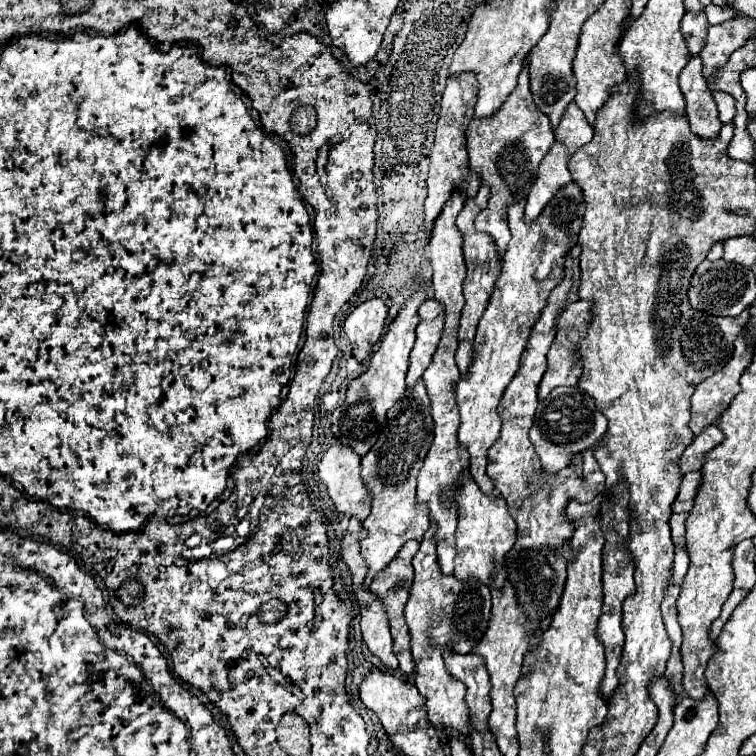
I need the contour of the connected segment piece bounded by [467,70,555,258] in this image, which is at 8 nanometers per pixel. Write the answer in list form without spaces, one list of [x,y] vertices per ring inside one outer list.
[[[521,70],[517,88],[495,116],[483,120],[473,118],[467,128],[469,170],[479,174],[481,186],[487,186],[491,190],[487,208],[477,216],[475,228],[479,232],[489,234],[495,240],[499,258],[505,254],[505,248],[511,240],[509,226],[507,226],[507,208],[527,198],[529,188],[535,182],[537,166],[551,150],[553,142],[555,142],[555,134],[549,126],[549,118],[545,118],[545,114],[541,114],[537,106],[533,106],[527,70]]]

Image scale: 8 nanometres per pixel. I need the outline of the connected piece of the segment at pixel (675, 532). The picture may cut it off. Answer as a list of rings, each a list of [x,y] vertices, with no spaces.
[[[687,512],[683,514],[673,514],[671,520],[669,520],[669,526],[671,526],[671,536],[673,536],[673,542],[683,546],[683,532],[685,532],[685,518],[687,518]]]

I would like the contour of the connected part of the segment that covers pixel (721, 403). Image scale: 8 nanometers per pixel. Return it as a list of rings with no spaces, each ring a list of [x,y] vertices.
[[[739,336],[735,340],[735,352],[731,360],[725,364],[725,368],[705,378],[701,384],[697,384],[695,394],[691,396],[693,408],[691,408],[689,428],[693,434],[699,434],[709,424],[717,424],[719,416],[737,396],[739,378],[743,370],[749,366],[751,358],[753,358],[753,352],[749,350],[749,346],[745,346],[743,338]]]

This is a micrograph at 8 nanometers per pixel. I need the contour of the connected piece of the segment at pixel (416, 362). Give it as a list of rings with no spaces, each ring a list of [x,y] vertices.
[[[427,298],[419,310],[419,324],[415,326],[415,346],[409,356],[409,370],[407,370],[407,388],[411,390],[419,378],[423,376],[423,370],[433,360],[433,354],[437,350],[441,332],[443,332],[443,308],[433,298]]]

